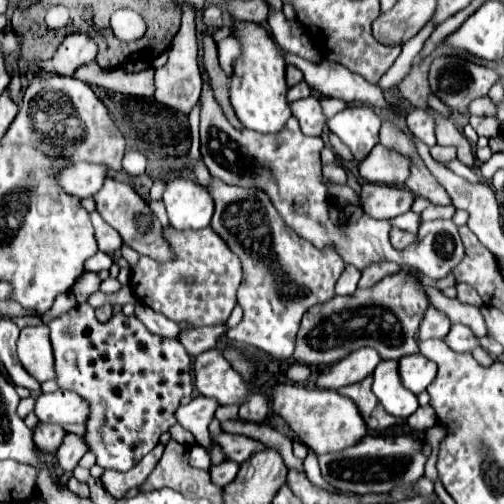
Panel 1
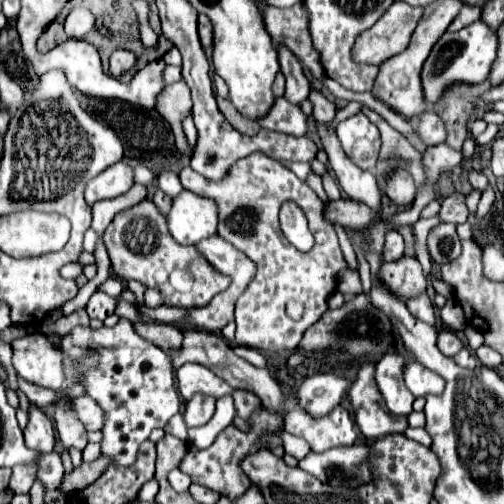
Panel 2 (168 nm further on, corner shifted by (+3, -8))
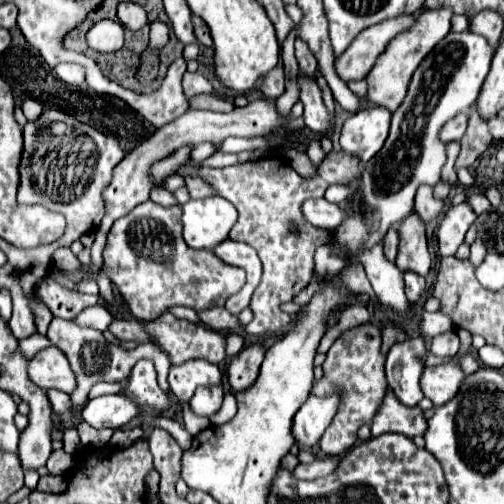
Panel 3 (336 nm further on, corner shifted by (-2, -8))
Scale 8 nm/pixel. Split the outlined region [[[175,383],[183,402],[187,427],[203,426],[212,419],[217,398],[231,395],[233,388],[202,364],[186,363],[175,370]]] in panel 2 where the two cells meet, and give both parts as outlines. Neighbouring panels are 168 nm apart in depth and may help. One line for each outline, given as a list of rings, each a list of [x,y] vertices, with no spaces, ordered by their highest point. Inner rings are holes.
[[[186,363],[179,370],[175,370],[175,383],[182,402],[193,399],[201,393],[213,396],[214,399],[231,395],[233,388],[227,382],[218,378],[202,364]]]
[[[197,393],[193,399],[183,402],[182,413],[187,427],[203,426],[212,419],[216,399]]]

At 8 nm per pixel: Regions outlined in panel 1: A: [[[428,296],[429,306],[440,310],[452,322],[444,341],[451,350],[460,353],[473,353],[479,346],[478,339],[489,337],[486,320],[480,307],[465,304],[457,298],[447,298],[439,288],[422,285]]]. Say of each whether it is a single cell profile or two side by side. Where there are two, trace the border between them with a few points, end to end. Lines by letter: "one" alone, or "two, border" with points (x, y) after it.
A: two, border (452, 323), (457, 322), (466, 325), (477, 339)

